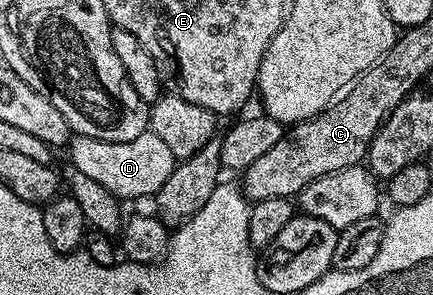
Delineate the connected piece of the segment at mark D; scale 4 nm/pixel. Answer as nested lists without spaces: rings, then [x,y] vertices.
[[[145,132],[142,136],[134,136],[134,140],[129,142],[103,142],[82,134],[73,137],[66,153],[72,157],[69,158],[70,164],[74,168],[78,168],[78,172],[90,176],[90,180],[98,180],[98,184],[102,184],[112,195],[121,200],[140,198],[143,194],[148,194],[148,196],[157,194],[162,188],[162,184],[166,184],[166,180],[170,180],[170,172],[174,172],[178,161],[174,152],[170,152],[170,148],[166,148],[162,139],[151,132]]]

